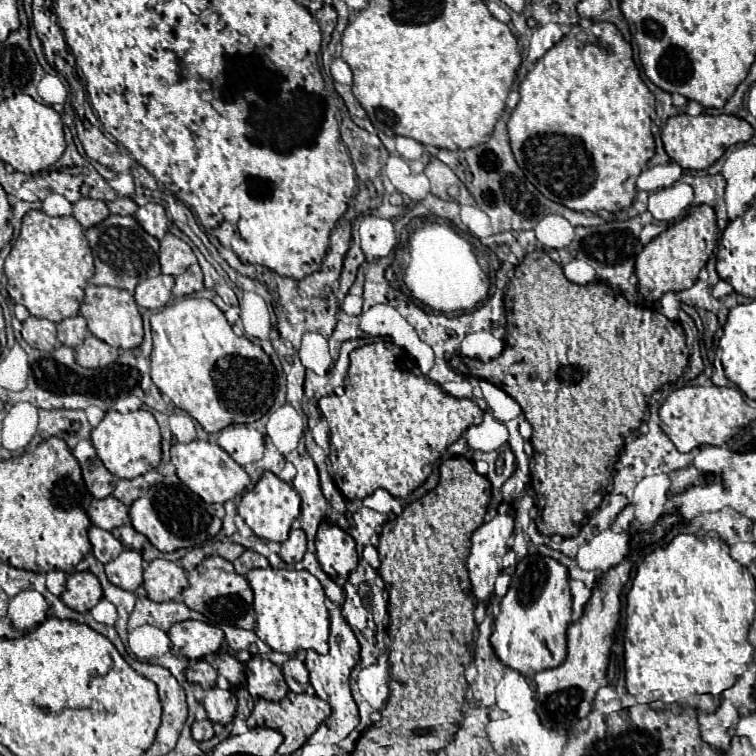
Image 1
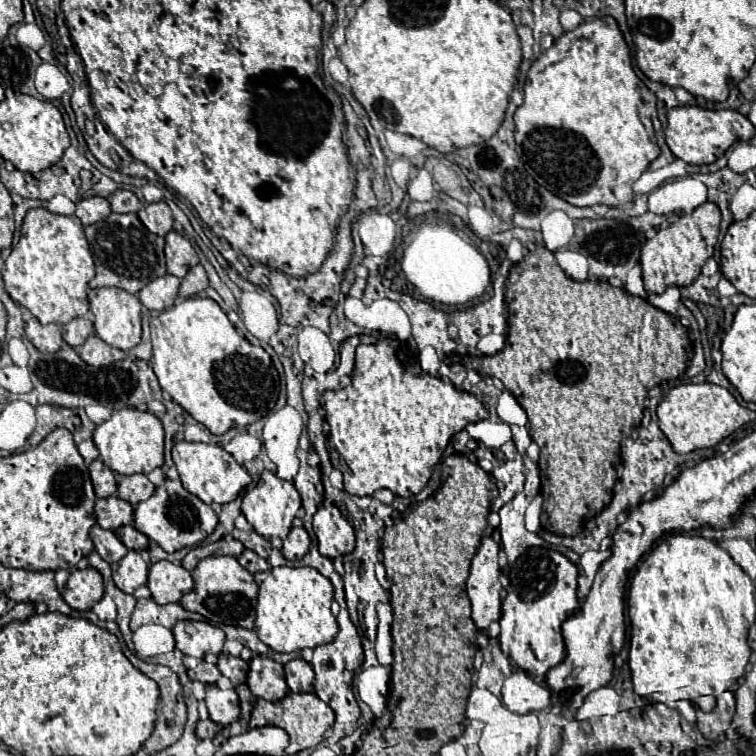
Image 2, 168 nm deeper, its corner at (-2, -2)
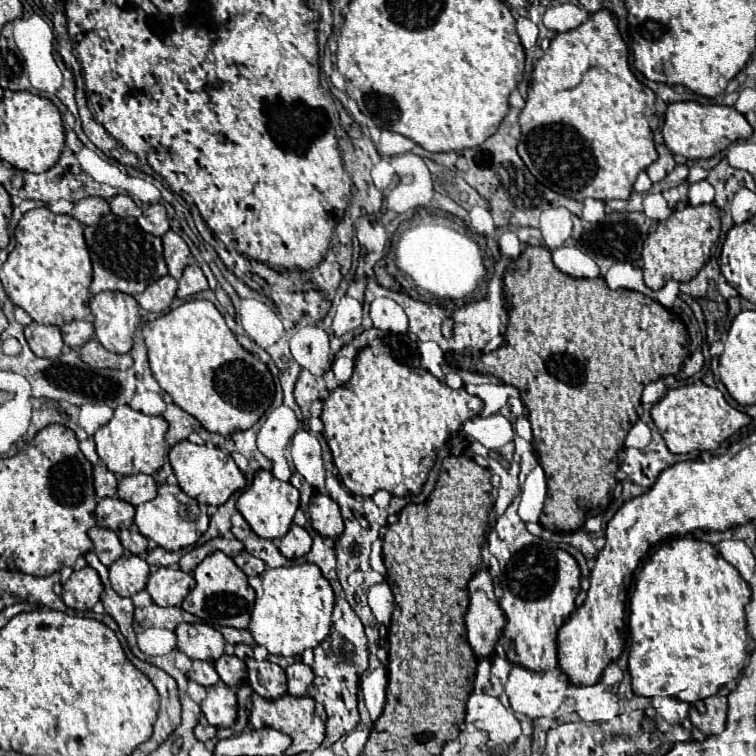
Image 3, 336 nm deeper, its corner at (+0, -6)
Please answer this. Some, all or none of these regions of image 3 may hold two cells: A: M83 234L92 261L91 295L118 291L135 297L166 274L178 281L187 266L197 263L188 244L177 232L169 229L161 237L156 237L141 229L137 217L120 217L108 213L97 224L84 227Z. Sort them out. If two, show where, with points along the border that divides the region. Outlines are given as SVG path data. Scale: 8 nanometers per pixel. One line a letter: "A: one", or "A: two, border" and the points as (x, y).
A: two, border (161, 237), (162, 256), (169, 273)

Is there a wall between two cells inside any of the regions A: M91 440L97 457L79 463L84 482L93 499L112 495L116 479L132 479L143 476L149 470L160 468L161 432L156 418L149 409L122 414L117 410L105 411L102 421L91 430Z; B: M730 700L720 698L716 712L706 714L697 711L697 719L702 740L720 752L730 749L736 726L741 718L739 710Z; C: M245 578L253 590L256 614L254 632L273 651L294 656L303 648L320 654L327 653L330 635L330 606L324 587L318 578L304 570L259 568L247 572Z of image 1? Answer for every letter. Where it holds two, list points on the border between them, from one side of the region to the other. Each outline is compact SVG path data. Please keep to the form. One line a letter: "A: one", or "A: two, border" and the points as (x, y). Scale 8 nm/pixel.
A: two, border (97, 456), (101, 463), (116, 478)
B: one
C: one

